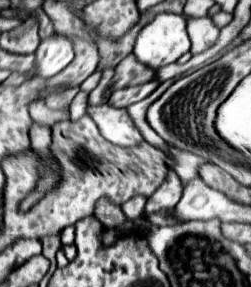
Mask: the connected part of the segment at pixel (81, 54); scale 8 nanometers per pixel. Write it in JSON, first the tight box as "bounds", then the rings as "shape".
{"bounds":[44,38,98,86],"shape":[[[70,38],[74,42],[74,60],[62,70],[60,74],[52,76],[50,80],[44,80],[44,86],[60,86],[60,84],[70,84],[78,86],[88,74],[92,74],[98,66],[98,50],[94,44],[82,42],[80,38]]]}

